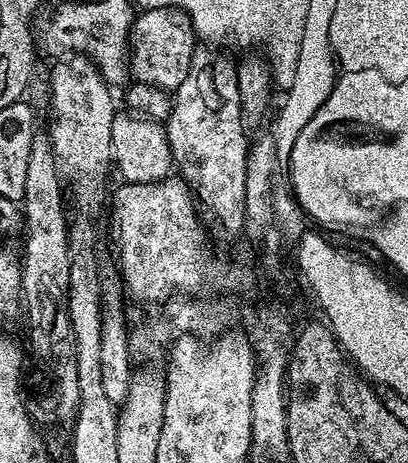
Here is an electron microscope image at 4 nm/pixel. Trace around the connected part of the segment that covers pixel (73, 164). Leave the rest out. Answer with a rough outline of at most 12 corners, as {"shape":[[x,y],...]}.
{"shape":[[82,53],[50,71],[48,134],[75,207],[112,171],[111,84]]}

